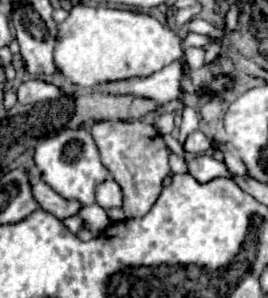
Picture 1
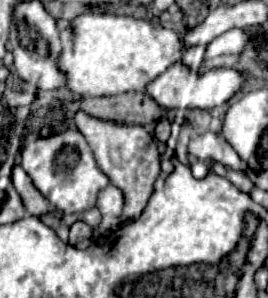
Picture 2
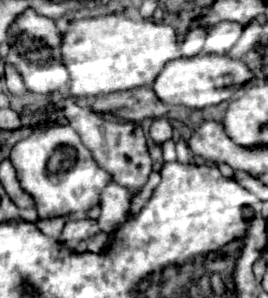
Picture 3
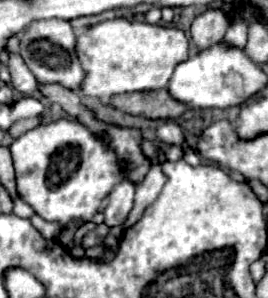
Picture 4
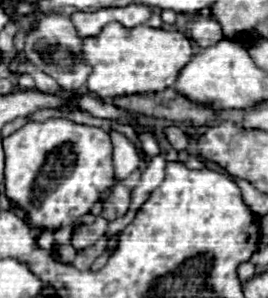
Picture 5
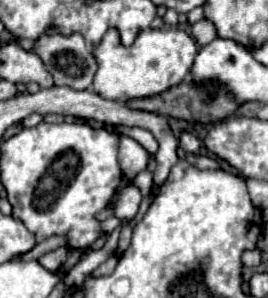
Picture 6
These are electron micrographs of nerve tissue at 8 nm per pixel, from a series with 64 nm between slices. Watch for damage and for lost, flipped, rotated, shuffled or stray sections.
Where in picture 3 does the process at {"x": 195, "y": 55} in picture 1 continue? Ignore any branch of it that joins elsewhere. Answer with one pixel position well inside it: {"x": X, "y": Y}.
{"x": 193, "y": 43}

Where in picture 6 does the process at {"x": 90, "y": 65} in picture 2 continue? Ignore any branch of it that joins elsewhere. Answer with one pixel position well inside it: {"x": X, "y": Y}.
{"x": 160, "y": 59}

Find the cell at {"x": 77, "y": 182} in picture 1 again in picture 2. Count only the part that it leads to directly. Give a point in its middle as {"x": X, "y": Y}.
{"x": 62, "y": 168}

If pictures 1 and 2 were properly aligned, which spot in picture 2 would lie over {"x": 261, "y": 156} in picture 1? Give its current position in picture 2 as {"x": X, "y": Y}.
{"x": 256, "y": 160}

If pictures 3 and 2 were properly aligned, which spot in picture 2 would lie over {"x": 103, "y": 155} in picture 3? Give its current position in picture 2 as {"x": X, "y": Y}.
{"x": 107, "y": 155}

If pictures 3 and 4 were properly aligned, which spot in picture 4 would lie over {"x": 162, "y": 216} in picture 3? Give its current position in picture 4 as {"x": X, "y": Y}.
{"x": 164, "y": 218}

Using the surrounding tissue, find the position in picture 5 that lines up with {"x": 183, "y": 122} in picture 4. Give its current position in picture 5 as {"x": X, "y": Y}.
{"x": 180, "y": 124}

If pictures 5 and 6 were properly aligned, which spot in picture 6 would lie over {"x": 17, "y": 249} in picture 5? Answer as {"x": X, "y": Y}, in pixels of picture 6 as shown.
{"x": 25, "y": 253}

